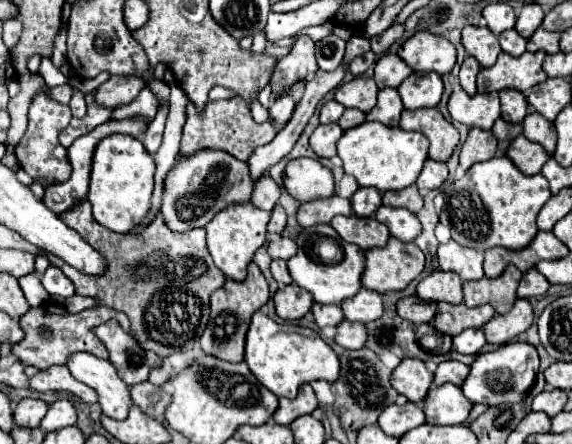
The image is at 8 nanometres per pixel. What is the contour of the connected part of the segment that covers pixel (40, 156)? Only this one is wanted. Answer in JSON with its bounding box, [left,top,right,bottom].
[16,91,72,183]

